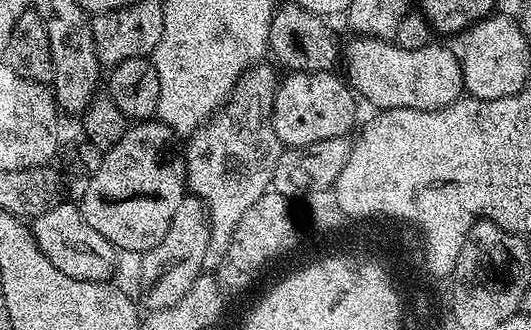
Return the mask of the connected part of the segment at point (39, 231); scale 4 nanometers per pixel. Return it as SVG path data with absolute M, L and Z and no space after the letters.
M65 200L58 202L46 213L34 219L31 229L40 250L65 276L71 276L80 282L103 282L112 279L119 257L118 251L83 219L80 207L76 203L71 204Z

